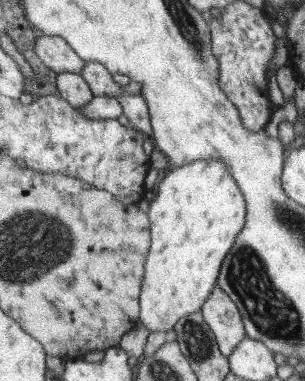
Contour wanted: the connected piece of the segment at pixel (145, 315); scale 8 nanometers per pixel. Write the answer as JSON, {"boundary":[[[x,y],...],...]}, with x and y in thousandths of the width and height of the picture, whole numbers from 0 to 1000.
{"boundary":[[[689,420],[551,451],[489,546],[498,640],[475,688],[456,853],[498,877],[570,864],[593,835],[662,816],[715,748],[728,690],[807,593],[810,522],[741,430]]]}

